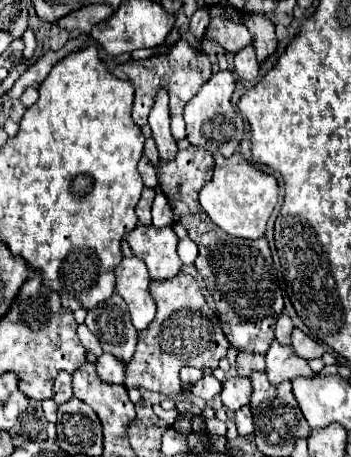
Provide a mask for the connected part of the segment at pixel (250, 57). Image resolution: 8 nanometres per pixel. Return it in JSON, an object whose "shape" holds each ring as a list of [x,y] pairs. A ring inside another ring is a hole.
{"shape":[[[244,47],[244,51],[234,55],[234,71],[242,81],[252,81],[258,77],[258,61],[256,61],[256,53],[254,47]]]}

